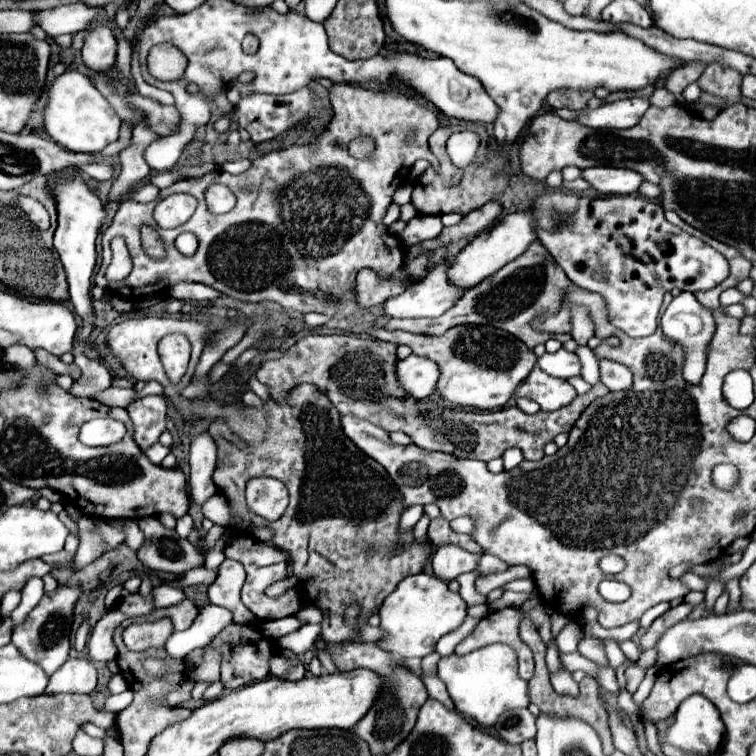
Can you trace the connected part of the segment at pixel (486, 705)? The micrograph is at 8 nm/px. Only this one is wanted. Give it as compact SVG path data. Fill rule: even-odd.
M489 644L465 656L441 658L437 674L445 682L455 708L483 726L493 726L505 708L525 708L529 704L527 680L517 674L517 652L507 644Z

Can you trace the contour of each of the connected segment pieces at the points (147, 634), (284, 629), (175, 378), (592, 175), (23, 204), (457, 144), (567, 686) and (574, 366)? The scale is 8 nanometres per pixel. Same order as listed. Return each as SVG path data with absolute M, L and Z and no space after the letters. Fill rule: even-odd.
M141 622L141 624L131 624L123 630L123 642L127 644L127 648L143 652L149 646L163 648L171 634L173 634L173 626L165 626L165 624L151 626L151 622Z
M287 616L287 618L279 618L279 620L269 620L261 624L261 632L265 632L265 636L269 640L277 640L289 632L295 632L303 626L303 622L297 616Z
M169 334L159 342L159 356L171 382L179 384L183 378L189 362L189 352L191 344L183 334Z
M589 168L583 170L583 178L601 194L631 194L643 184L643 176L627 168Z
M19 196L17 198L17 208L21 208L21 212L29 220L29 224L33 228L37 228L39 232L49 228L49 214L47 214L47 210L37 200L33 200L29 196Z
M457 132L447 140L447 154L451 162L459 168L473 162L479 148L479 136L475 132Z
M559 668L557 672L551 674L551 684L557 694L567 694L567 696L579 696L579 686L573 680L571 672L565 668Z
M557 350L555 354L549 354L545 352L539 360L537 360L539 368L551 376L557 376L557 378L573 378L573 376L581 376L581 362L579 358L573 354L573 352L567 352L567 350Z

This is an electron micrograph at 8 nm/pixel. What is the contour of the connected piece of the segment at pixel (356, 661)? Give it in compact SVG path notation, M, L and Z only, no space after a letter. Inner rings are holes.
M319 638L315 642L315 648L329 652L331 658L337 658L333 662L335 662L337 670L341 670L341 672L347 672L347 670L353 670L353 668L369 668L369 670L373 670L375 674L379 674L383 678L383 688L381 688L375 704L357 722L355 732L357 732L357 736L361 736L369 744L369 748L371 748L373 754L381 754L381 752L389 754L413 730L415 720L417 720L417 714L419 714L419 708L427 700L427 690L425 690L423 680L417 674L409 672L405 668L403 660L399 660L391 652L383 650L377 642L329 644L323 638Z

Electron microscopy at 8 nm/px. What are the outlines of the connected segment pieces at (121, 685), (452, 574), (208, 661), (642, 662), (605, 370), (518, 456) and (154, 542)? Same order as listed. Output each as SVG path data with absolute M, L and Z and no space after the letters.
M120 672L113 675L108 683L108 690L112 692L112 694L119 694L125 691L126 688L129 688L129 686Z
M443 544L433 554L433 572L437 578L449 582L455 580L459 574L477 570L477 564L485 552L471 554L455 544Z
M209 650L203 658L203 664L191 672L189 682L197 684L197 682L215 682L215 680L219 680L219 654Z
M655 648L643 651L640 655L637 665L643 669L648 669L655 664L658 653Z
M601 360L601 382L611 390L611 392L621 392L621 390L629 390L633 386L633 376L629 372L629 368L611 362L611 360Z
M511 448L511 450L505 450L501 458L503 458L505 470L513 470L515 466L519 466L523 462L523 452L519 448Z
M157 516L141 518L139 528L145 534L143 546L137 550L139 562L151 572L183 572L203 566L203 554L189 540L165 528Z

